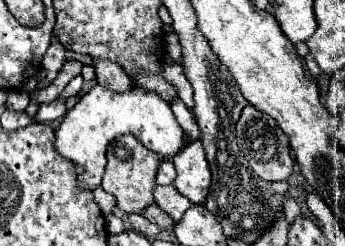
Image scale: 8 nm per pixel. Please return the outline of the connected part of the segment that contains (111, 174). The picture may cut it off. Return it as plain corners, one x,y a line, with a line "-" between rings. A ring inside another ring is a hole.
121,136
115,142
109,144
107,150
107,168
105,176
101,182
101,188
105,192
111,192
117,198
117,206
121,210
133,210
133,212
143,212
147,206
155,204
153,200
153,188
155,188
155,174
161,164
161,158
145,148
137,138
133,136

